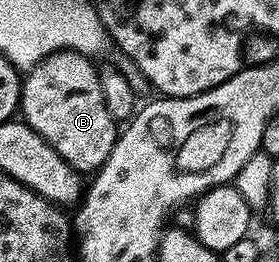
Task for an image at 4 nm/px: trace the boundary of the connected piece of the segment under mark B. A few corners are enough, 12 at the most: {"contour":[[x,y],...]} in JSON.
{"contour":[[61,49],[28,70],[19,113],[82,175],[119,134],[98,66]]}

